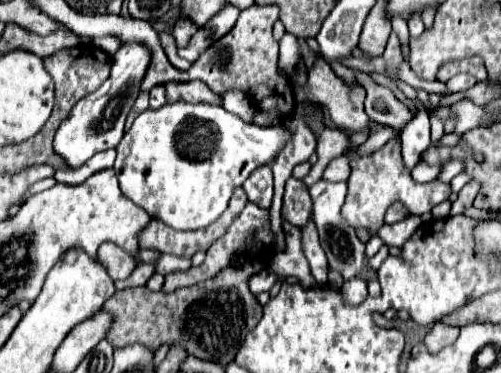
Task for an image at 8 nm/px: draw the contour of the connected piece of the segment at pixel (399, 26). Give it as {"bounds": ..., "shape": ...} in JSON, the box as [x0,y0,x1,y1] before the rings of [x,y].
{"bounds":[392,18,408,60],"shape":[[[392,18],[392,30],[400,36],[400,42],[402,42],[402,52],[404,52],[404,58],[408,60],[408,26],[406,26],[406,20],[404,18]]]}

